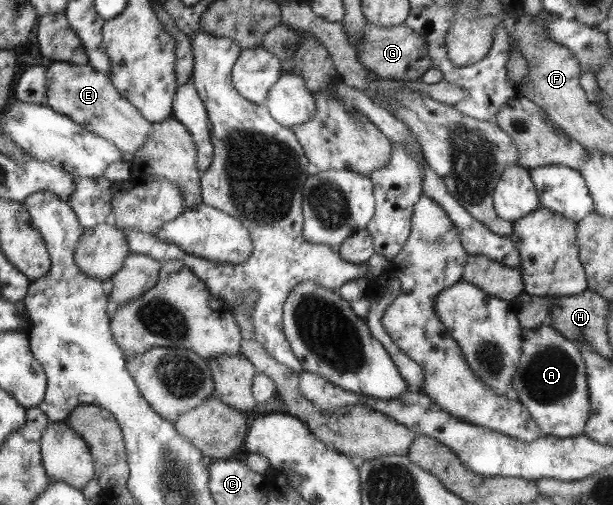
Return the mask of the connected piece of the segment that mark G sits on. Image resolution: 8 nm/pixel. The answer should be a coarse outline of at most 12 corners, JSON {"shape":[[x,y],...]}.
{"shape":[[366,22],[349,38],[381,80],[418,81],[433,67],[426,39],[404,23]]}

